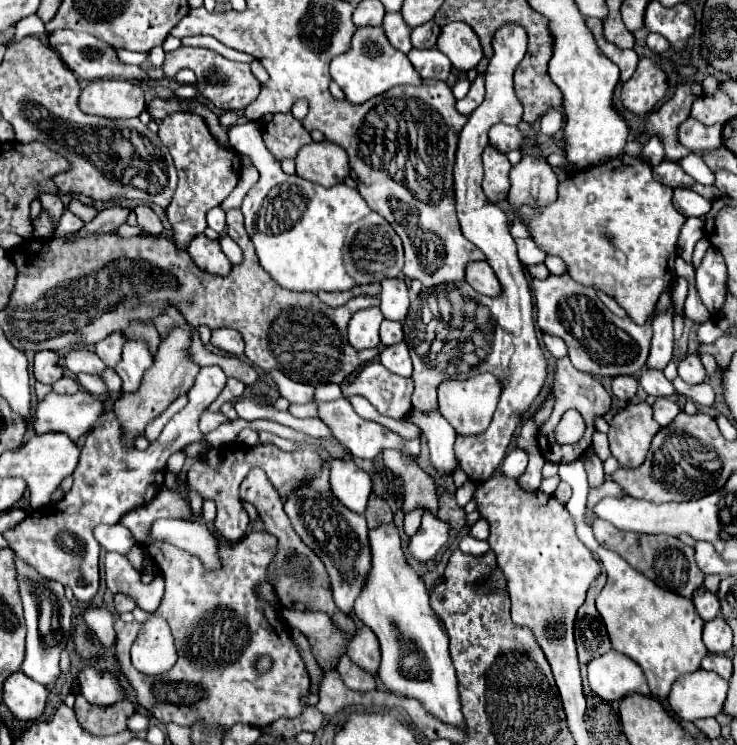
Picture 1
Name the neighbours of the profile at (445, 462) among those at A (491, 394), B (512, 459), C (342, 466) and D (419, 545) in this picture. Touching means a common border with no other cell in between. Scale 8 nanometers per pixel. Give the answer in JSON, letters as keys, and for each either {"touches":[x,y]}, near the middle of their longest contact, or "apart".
{"A":{"touches":[447,421]},"B":"apart","C":"apart","D":"apart"}

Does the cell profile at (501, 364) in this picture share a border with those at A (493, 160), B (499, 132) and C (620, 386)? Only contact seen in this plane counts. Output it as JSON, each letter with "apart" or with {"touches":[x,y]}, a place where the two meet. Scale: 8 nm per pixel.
{"A":{"touches":[482,178]},"B":{"touches":[498,123]},"C":"apart"}

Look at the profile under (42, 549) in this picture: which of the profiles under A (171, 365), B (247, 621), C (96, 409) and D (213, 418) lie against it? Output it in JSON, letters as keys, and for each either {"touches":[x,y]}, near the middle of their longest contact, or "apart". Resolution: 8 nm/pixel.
{"A":{"touches":[124,432]},"B":{"touches":[139,506]},"C":{"touches":[91,428]},"D":{"touches":[198,422]}}

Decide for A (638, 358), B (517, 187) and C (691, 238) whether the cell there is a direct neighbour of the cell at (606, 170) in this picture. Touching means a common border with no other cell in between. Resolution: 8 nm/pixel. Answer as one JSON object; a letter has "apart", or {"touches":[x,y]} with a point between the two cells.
{"A":{"touches":[581,283]},"B":{"touches":[545,204]},"C":{"touches":[678,237]}}

